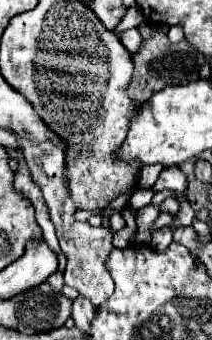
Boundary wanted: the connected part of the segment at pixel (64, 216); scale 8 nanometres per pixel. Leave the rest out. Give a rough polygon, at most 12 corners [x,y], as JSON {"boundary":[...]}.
{"boundary":[[20,139],[60,249],[64,283],[100,307],[112,231],[74,219],[64,153]]}

